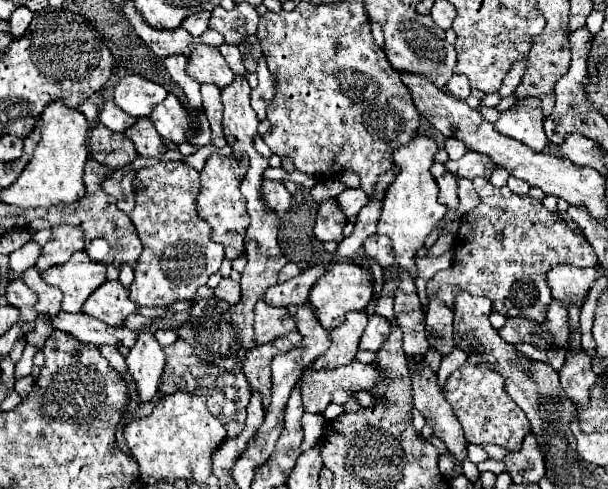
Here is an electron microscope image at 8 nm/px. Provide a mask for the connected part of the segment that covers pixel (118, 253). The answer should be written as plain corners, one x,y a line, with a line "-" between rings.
88,159
86,163
86,175
84,175
84,185
86,185
86,195
72,203
72,205
54,205
48,209
48,221
52,227
62,225
62,223
72,223
82,227
84,231
84,239
86,239
86,253
90,255
92,261
98,263
106,263
106,265
120,265
120,263
128,263
134,267
140,251
142,251
142,243
136,235
136,227
130,221
130,217
120,211
116,207
116,197
108,195
102,189
102,183
112,177
112,169
108,169
106,165
100,165
94,159

